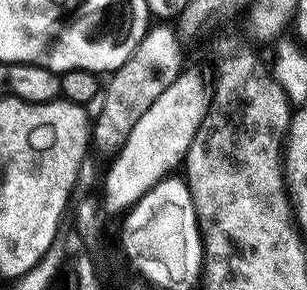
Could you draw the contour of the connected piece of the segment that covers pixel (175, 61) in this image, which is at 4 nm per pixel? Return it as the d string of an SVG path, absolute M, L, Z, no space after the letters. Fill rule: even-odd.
M160 22L157 26L149 27L148 33L138 42L134 54L122 62L122 66L116 72L107 77L103 85L105 92L105 101L100 114L94 118L92 124L91 143L100 152L110 152L116 154L125 142L130 130L142 114L149 110L151 103L157 101L158 96L176 78L178 78L181 69L185 67L186 60L180 53L181 37L178 35L175 27L167 28L167 23Z

